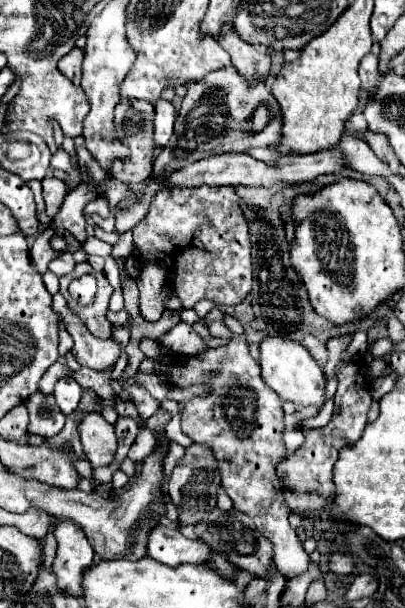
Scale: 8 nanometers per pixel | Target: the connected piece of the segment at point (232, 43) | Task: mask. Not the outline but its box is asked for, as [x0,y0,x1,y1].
[219,25,271,83]

